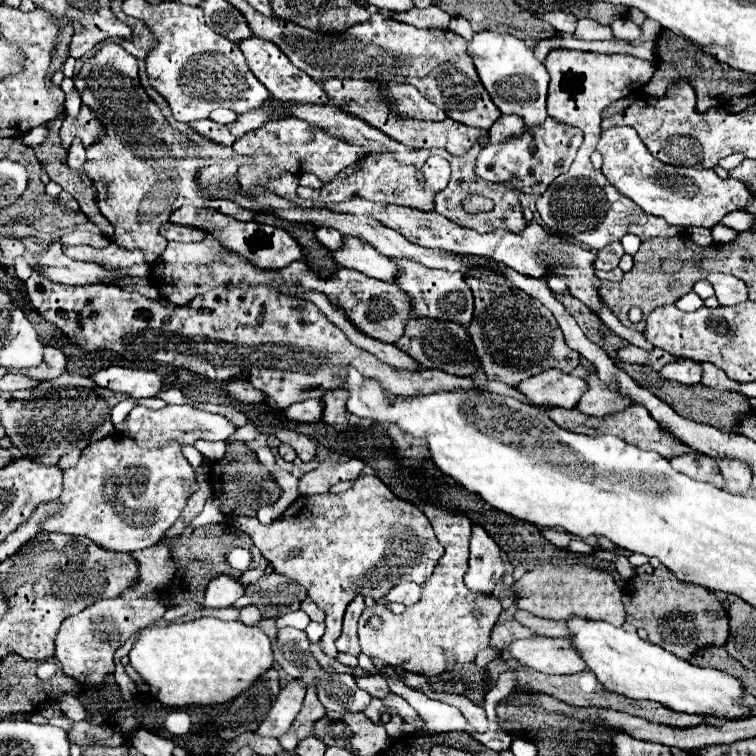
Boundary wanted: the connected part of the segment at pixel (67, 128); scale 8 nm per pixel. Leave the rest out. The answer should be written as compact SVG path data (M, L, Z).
M82 106L78 118L66 116L64 122L62 122L60 128L62 148L68 150L74 136L78 136L84 146L94 144L94 140L98 138L98 128L100 128L100 124L98 124L98 120L94 120L94 114L86 106Z

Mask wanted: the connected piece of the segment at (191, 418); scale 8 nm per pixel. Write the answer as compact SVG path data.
M168 404L162 410L150 410L146 406L134 406L128 418L118 426L118 432L126 436L134 436L142 446L162 446L170 440L178 440L180 444L194 444L196 440L226 440L238 428L224 416L196 410L192 406L174 406Z

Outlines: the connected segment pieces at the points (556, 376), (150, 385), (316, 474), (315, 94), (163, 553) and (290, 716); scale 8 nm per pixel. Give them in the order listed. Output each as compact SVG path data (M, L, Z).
M546 368L536 376L518 382L514 388L524 394L538 408L576 408L580 396L586 392L586 380L558 368Z
M110 366L92 376L96 384L104 384L114 392L126 392L134 398L156 396L162 390L162 374L154 370L134 370L122 366Z
M350 460L348 464L340 462L320 462L318 468L304 474L300 480L300 494L302 496L316 496L330 492L330 486L342 482L342 480L354 480L360 476L364 468L364 462Z
M252 36L250 40L242 40L242 44L238 44L240 50L246 56L246 62L250 66L250 70L254 72L254 76L270 90L270 94L278 100L290 100L290 102L312 102L312 104L324 104L326 96L322 96L322 88L318 88L318 84L314 84L314 80L310 76L306 76L306 72L294 68L294 64L286 58L286 54L270 40Z
M160 540L158 546L152 546L152 548L132 554L140 564L140 584L125 590L122 598L133 600L164 590L166 582L170 582L176 572L176 564L166 546L168 544Z
M290 680L288 686L280 690L276 704L268 712L266 720L258 726L256 734L270 736L270 738L278 738L278 736L286 734L302 706L304 694L306 694L306 688L302 688L302 684L298 684L296 680Z

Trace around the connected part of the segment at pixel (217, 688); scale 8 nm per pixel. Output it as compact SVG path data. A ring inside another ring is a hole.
M212 616L146 626L138 632L128 658L132 668L150 686L152 696L176 708L228 702L258 680L274 662L270 640L260 626L224 622Z

